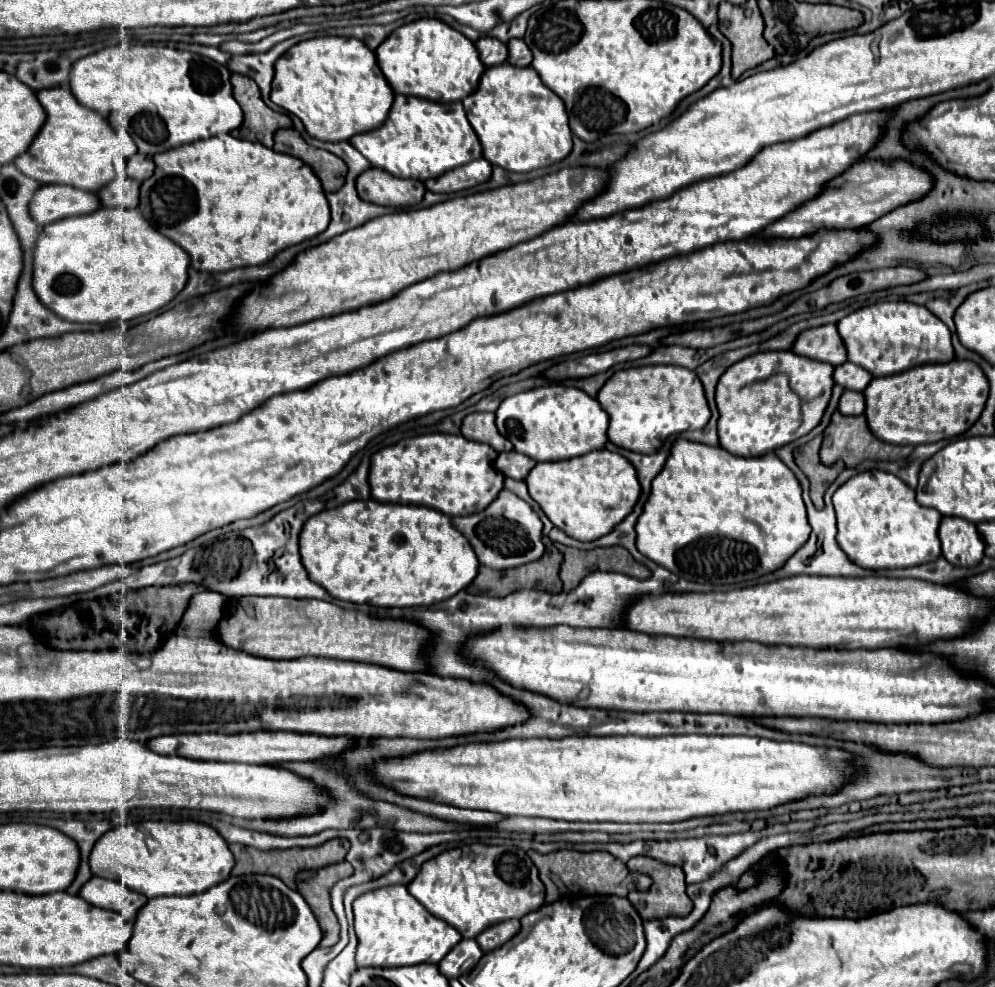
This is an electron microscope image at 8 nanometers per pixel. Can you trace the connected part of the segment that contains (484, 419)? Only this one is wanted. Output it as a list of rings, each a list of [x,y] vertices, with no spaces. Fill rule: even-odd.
[[[470,413],[470,415],[466,415],[460,431],[464,437],[468,437],[472,441],[486,443],[486,445],[494,447],[498,453],[514,449],[512,443],[498,433],[496,423],[494,423],[494,413]]]

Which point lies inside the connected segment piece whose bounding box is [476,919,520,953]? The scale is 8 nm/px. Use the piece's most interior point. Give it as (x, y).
(493, 937)

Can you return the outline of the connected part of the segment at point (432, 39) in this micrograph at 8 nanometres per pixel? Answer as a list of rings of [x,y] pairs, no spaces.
[[[420,19],[392,31],[376,49],[378,65],[394,93],[452,103],[468,97],[484,73],[478,51],[460,31],[438,19]]]

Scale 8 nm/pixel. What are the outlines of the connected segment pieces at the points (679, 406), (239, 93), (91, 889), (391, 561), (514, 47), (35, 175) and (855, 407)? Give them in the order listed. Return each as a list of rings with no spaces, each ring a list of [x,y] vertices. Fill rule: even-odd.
[[[652,365],[616,371],[600,389],[596,397],[610,417],[608,439],[624,449],[636,453],[652,453],[654,439],[688,429],[702,429],[710,419],[710,407],[704,387],[694,371],[674,365]]]
[[[244,75],[230,77],[234,87],[234,97],[244,111],[244,121],[240,127],[240,137],[246,141],[258,141],[266,147],[272,147],[272,137],[278,127],[290,127],[290,117],[270,109],[262,97],[258,85]]]
[[[92,877],[80,889],[80,897],[90,905],[120,913],[128,923],[134,923],[138,911],[148,903],[148,897],[144,897],[142,893],[128,889],[124,883],[116,879],[102,879],[102,877]]]
[[[374,499],[368,501],[350,501],[344,503],[338,509],[328,509],[322,511],[314,517],[310,517],[300,533],[300,555],[302,555],[302,563],[310,575],[310,579],[318,585],[322,585],[332,597],[342,599],[342,601],[352,601],[352,603],[370,603],[370,605],[378,605],[378,607],[426,607],[426,605],[434,605],[440,603],[452,595],[456,595],[458,591],[466,589],[472,579],[478,575],[478,559],[476,553],[472,549],[472,545],[468,545],[468,539],[454,529],[452,519],[436,509],[430,507],[420,507],[420,505],[390,505],[390,503],[380,503]]]
[[[522,39],[508,41],[508,63],[516,67],[528,67],[532,61],[532,53]]]
[[[68,87],[42,89],[36,97],[46,111],[46,123],[28,151],[16,157],[14,165],[40,185],[58,183],[90,193],[96,193],[102,185],[108,185],[108,181],[114,179],[112,161],[122,149],[122,141],[108,121],[104,121],[96,111],[82,107]]]
[[[844,391],[844,395],[840,397],[840,407],[838,407],[840,413],[862,415],[864,409],[866,409],[866,401],[860,391]]]

